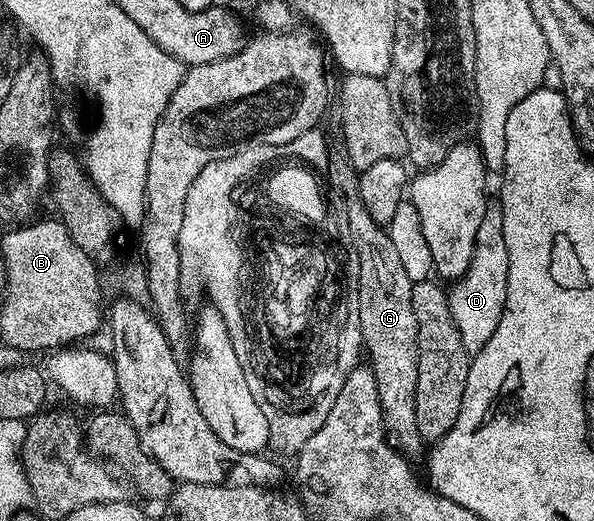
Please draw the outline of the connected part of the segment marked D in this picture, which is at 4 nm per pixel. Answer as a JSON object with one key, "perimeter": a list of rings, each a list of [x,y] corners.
{"perimeter":[[[490,202],[486,206],[486,214],[482,214],[482,226],[478,226],[478,234],[466,274],[455,281],[447,293],[454,325],[457,326],[462,344],[469,354],[482,350],[482,346],[490,342],[490,334],[498,330],[498,322],[506,306],[507,277],[508,255],[506,238],[502,234],[502,210],[499,203]]]}

